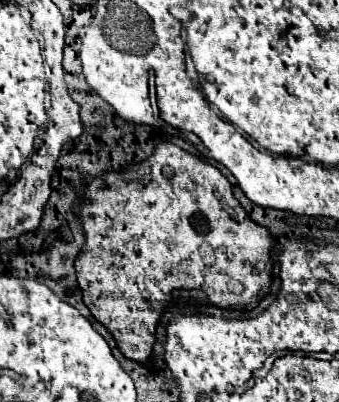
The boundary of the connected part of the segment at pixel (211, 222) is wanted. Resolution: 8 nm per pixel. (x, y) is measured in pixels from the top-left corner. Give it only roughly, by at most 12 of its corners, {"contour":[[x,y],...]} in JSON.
{"contour":[[173,142],[87,178],[83,302],[131,360],[174,288],[251,310],[269,230]]}

